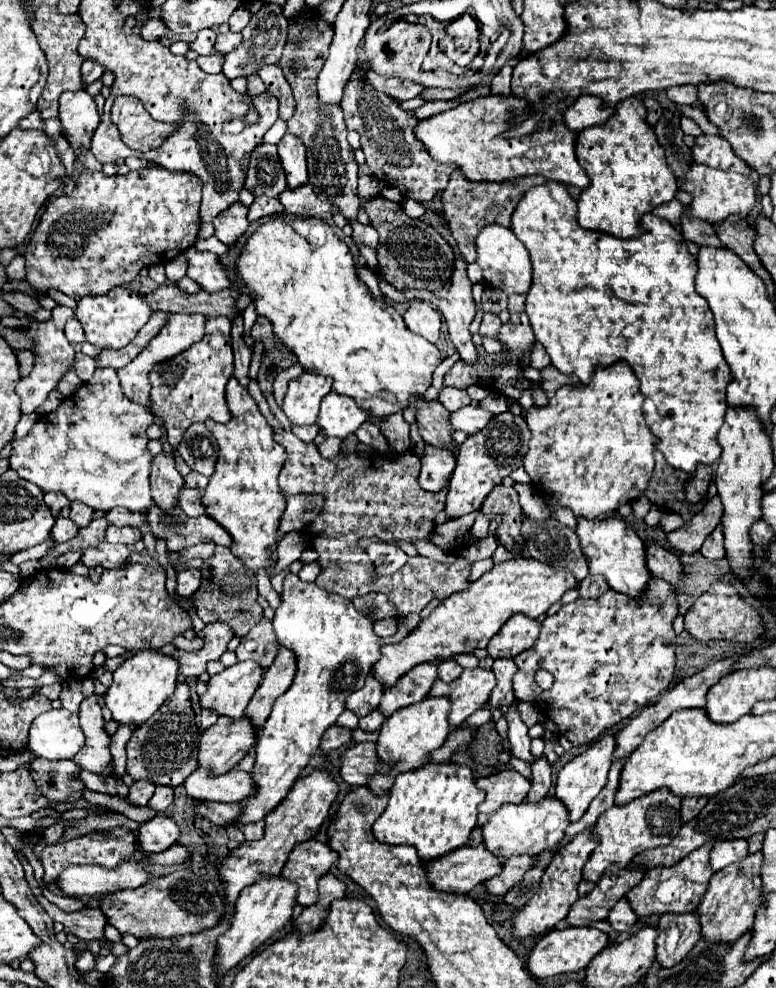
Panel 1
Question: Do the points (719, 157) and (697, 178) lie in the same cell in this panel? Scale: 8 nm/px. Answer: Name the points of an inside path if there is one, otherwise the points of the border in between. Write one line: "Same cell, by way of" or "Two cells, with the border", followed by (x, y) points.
Two cells, with the border (694, 164), (702, 164), (706, 165), (706, 167), (715, 170), (725, 172), (736, 172), (748, 176)

